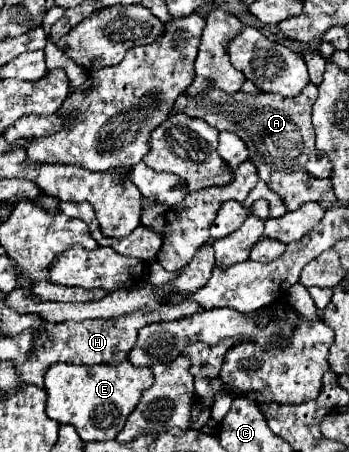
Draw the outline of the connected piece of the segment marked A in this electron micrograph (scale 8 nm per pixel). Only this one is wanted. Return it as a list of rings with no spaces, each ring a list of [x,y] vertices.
[[[308,83],[296,97],[282,97],[274,93],[222,93],[220,89],[208,87],[196,97],[180,93],[174,101],[174,113],[186,113],[204,119],[210,127],[218,131],[232,131],[242,141],[246,141],[250,151],[250,161],[258,167],[258,177],[268,183],[270,175],[286,169],[302,169],[316,179],[332,177],[332,163],[326,153],[314,147],[314,127],[312,127],[312,105],[318,97],[318,87]]]

